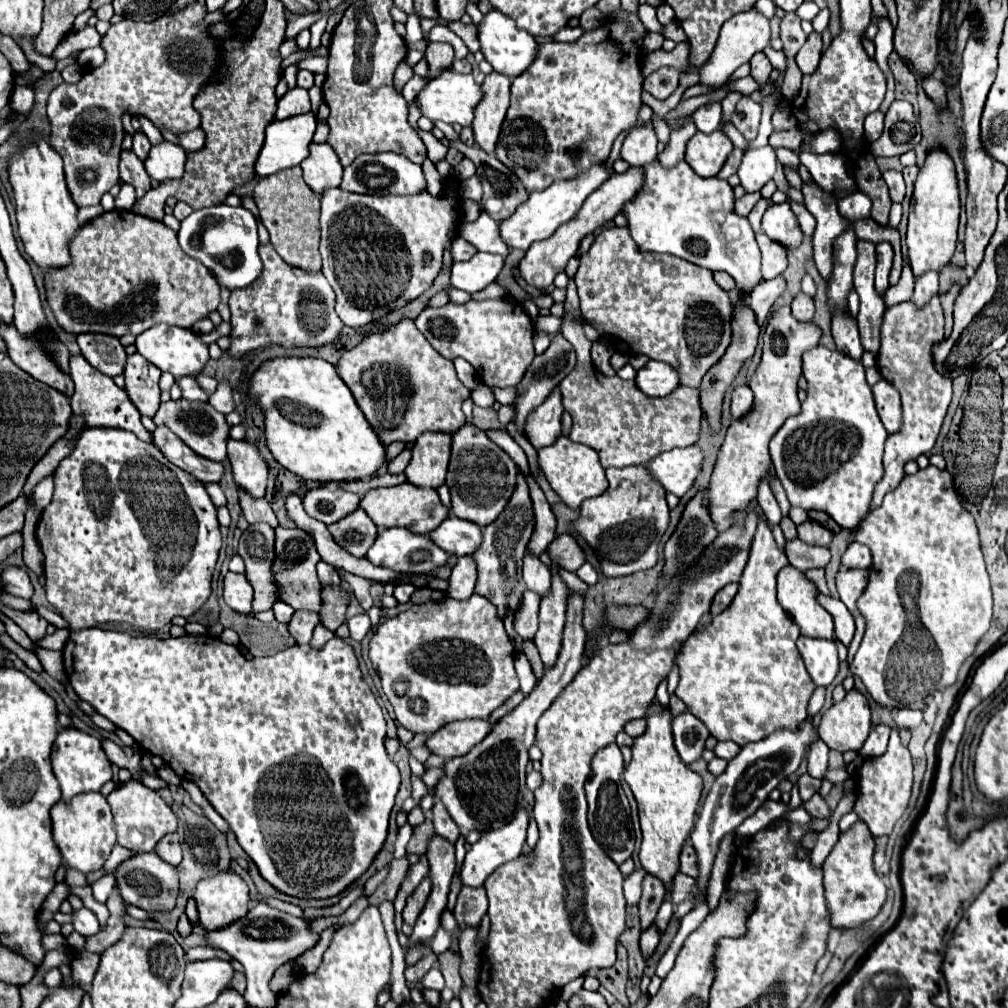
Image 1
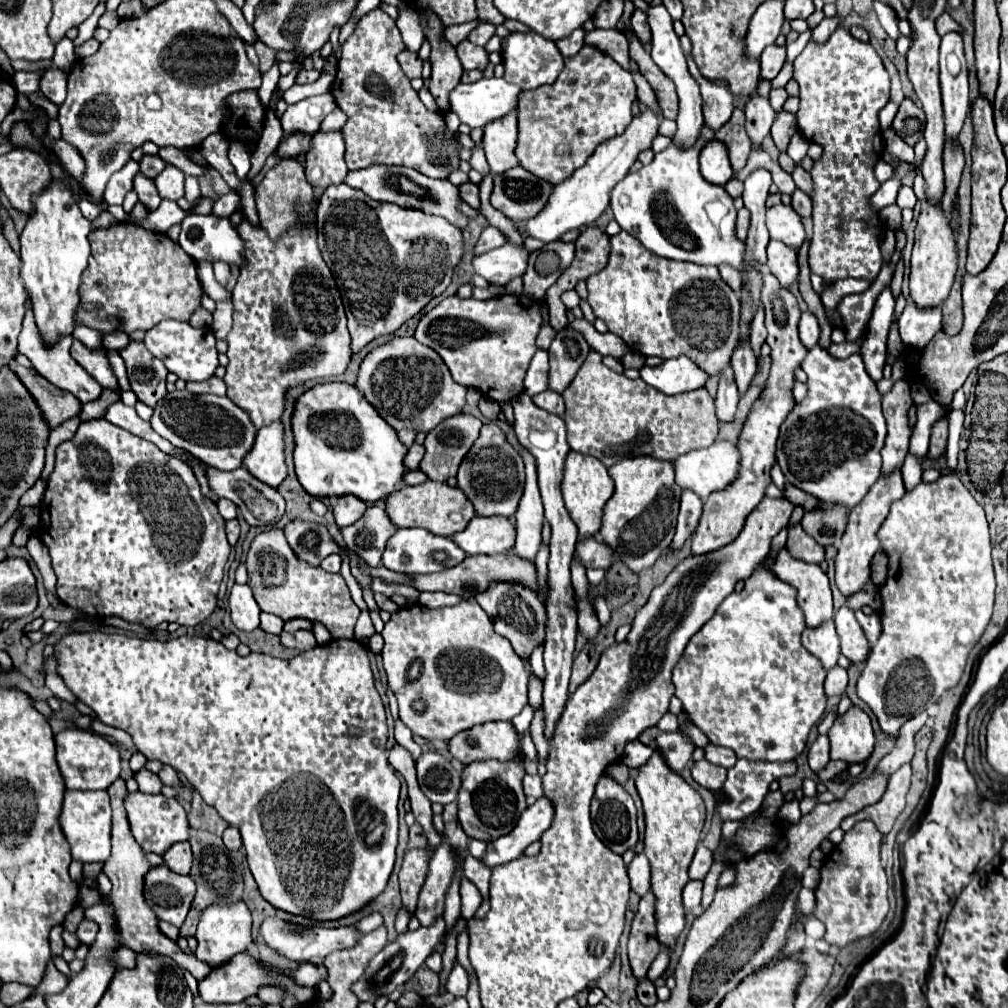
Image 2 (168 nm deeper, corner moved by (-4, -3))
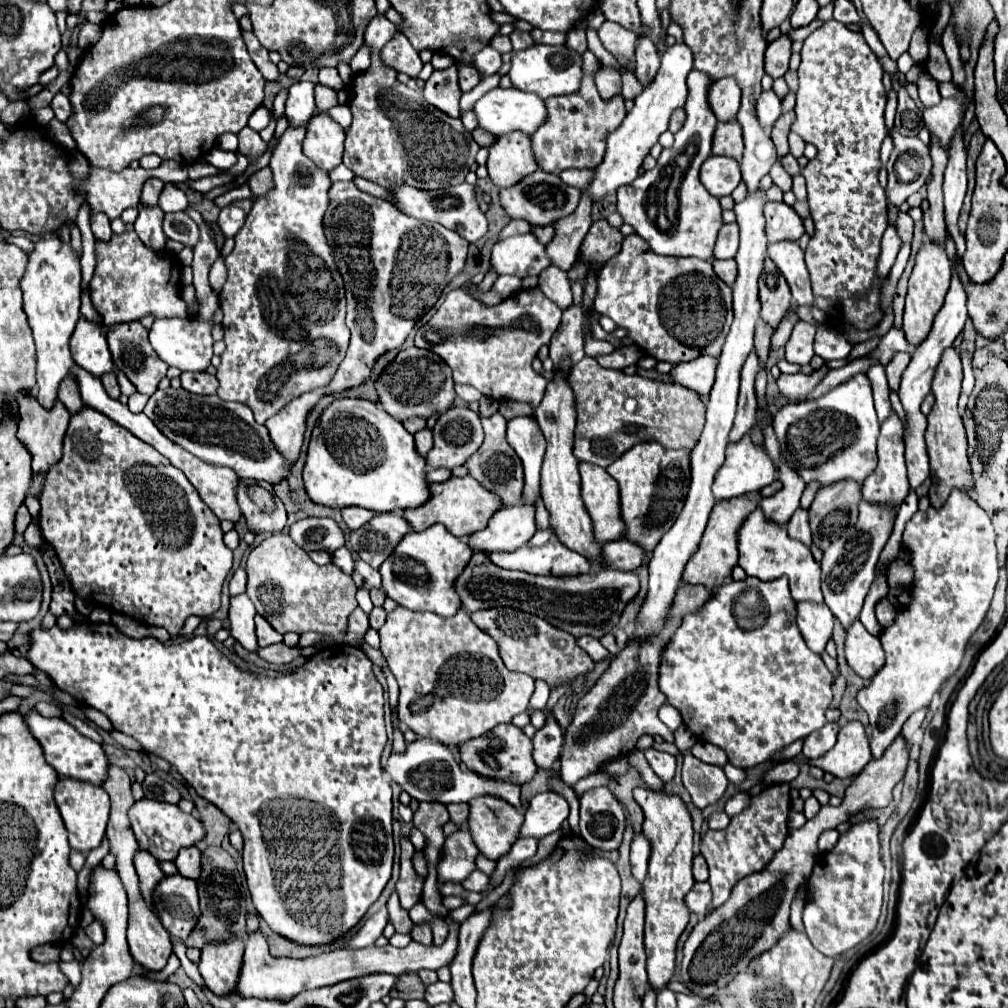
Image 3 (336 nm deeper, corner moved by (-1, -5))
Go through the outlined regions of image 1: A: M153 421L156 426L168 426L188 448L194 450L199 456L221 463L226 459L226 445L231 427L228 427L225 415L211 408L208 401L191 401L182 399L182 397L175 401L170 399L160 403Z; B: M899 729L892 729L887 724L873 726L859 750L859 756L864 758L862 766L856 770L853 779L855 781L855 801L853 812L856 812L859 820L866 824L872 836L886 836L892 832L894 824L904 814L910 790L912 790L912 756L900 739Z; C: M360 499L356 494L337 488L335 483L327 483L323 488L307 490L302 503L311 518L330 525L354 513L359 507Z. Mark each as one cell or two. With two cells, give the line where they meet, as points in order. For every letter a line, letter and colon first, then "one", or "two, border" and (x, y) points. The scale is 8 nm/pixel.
A: one
B: two, border (893, 729), (889, 733), (886, 749), (879, 755), (864, 758)
C: one

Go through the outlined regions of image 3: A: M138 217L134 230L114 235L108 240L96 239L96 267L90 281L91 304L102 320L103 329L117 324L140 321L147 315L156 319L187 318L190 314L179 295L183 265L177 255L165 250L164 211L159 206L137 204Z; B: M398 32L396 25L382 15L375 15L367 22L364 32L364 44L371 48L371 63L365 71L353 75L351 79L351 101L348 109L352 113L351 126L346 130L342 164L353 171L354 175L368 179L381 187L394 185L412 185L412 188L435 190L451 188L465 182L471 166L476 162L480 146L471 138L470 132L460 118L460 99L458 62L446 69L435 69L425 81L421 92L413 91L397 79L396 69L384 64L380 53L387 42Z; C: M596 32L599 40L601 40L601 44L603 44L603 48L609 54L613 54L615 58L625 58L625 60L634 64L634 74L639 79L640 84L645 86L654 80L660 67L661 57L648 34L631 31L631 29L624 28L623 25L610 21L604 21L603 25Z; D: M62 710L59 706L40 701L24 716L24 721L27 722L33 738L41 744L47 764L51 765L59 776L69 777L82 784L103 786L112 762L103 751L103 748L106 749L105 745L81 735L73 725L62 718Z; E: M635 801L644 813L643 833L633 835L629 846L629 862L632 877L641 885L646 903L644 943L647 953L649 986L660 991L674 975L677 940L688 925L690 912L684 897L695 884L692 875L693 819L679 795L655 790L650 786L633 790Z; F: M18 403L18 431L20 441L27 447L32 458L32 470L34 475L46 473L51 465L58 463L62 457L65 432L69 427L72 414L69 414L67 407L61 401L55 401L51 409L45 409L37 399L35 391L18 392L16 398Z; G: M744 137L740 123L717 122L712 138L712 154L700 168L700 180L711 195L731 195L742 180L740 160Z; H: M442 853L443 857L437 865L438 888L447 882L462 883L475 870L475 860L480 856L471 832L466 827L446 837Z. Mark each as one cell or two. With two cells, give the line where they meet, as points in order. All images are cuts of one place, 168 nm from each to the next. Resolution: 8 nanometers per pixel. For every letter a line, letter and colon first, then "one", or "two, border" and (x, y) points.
A: two, border (134, 229), (138, 238), (146, 246), (155, 250), (164, 250)
B: two, border (421, 92), (430, 104), (447, 115), (459, 118)
C: two, border (639, 33), (636, 36), (633, 50), (633, 62)
D: two, border (34, 709), (45, 717), (61, 718)
E: two, border (642, 833), (649, 841), (650, 847), (647, 870), (642, 884)
F: one
G: two, border (712, 154), (728, 156), (739, 162)
H: one

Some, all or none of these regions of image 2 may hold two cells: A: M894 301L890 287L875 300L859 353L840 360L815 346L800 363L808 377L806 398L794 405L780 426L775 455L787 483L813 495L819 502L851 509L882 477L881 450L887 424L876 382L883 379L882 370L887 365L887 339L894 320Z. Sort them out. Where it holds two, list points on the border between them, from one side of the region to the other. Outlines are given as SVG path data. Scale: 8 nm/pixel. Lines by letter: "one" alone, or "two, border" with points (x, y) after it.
A: two, border (859, 353), (866, 373), (875, 382)

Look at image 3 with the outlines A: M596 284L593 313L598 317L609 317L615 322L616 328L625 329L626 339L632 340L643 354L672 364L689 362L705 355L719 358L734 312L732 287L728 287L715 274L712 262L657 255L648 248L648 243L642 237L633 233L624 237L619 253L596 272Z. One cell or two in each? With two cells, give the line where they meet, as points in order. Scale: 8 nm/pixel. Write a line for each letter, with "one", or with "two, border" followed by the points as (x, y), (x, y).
A: one

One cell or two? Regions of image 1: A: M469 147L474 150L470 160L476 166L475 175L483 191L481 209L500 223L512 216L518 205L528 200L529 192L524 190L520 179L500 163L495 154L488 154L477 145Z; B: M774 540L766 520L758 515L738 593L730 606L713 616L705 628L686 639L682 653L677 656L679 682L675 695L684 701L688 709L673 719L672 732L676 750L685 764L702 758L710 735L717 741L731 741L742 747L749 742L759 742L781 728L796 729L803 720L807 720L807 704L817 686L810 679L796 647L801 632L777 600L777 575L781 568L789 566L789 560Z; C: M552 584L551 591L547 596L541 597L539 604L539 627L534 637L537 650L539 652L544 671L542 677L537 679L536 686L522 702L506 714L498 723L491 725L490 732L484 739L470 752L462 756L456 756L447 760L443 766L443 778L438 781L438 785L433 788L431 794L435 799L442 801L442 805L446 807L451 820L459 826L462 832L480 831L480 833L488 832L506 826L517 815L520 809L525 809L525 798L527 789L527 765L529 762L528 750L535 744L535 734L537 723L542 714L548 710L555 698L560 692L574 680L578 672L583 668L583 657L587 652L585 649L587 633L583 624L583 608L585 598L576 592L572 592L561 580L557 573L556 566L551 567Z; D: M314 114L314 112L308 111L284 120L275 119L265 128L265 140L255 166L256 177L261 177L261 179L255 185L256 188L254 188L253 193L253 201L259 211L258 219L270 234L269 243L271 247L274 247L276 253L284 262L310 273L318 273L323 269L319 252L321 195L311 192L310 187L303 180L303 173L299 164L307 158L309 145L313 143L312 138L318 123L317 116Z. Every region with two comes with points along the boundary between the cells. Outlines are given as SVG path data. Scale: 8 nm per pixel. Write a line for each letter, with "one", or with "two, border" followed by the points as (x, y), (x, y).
A: one
B: two, border (688, 709), (703, 722), (711, 734)
C: two, border (569, 590), (565, 605), (559, 651), (554, 662), (545, 667)
D: two, border (298, 165), (279, 171), (261, 177)

